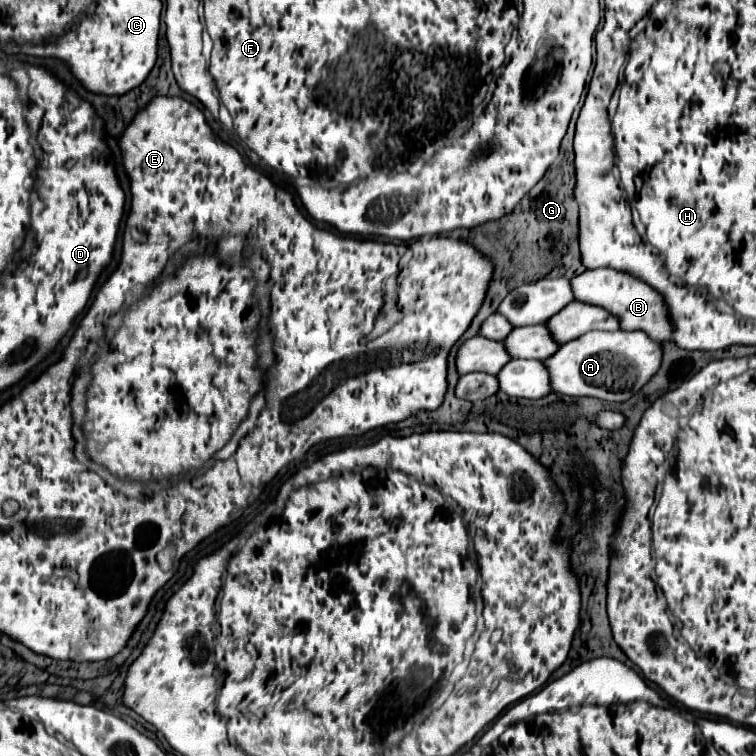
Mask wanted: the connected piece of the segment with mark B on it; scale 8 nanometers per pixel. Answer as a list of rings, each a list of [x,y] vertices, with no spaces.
[[[613,268],[585,270],[583,274],[571,278],[571,290],[573,290],[575,300],[593,304],[593,306],[599,306],[599,308],[605,308],[607,312],[611,312],[619,320],[619,328],[623,332],[641,330],[655,342],[669,340],[669,336],[671,336],[671,320],[669,320],[663,298],[653,288],[649,288],[645,282],[637,280],[631,274],[617,272]]]

